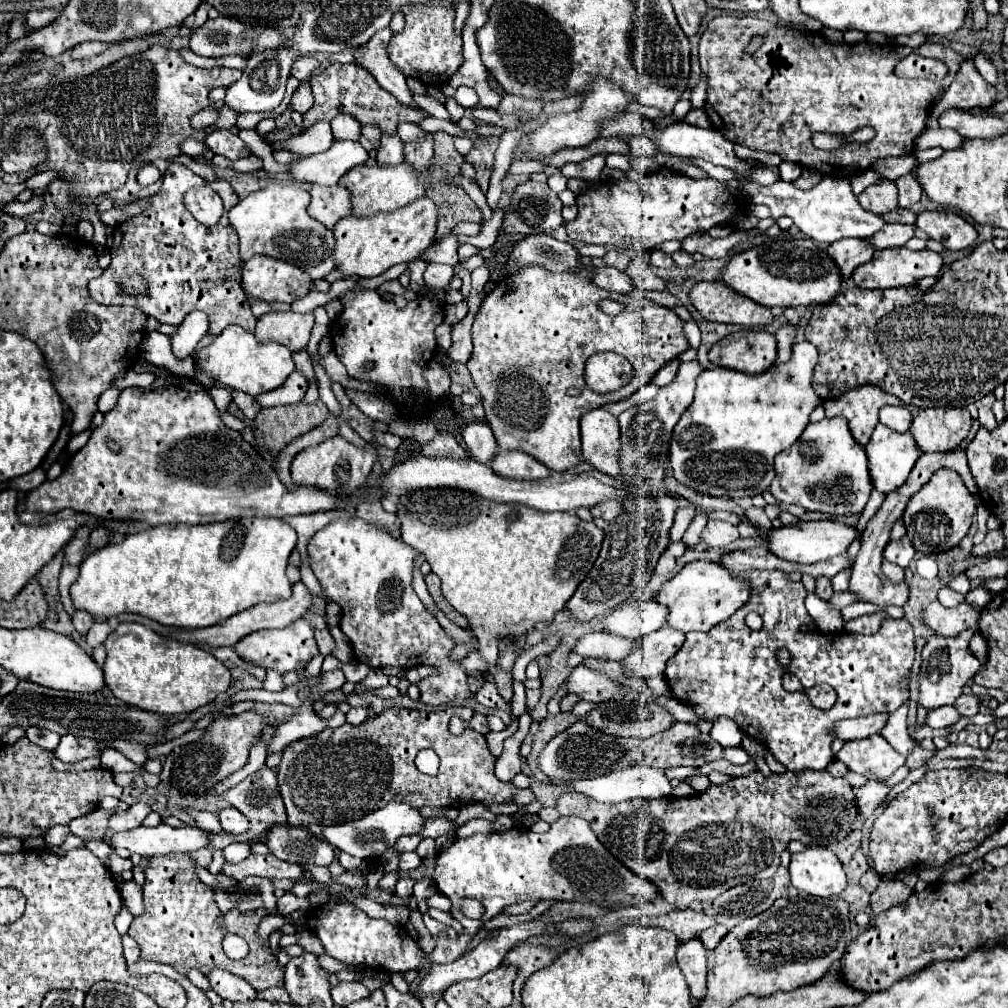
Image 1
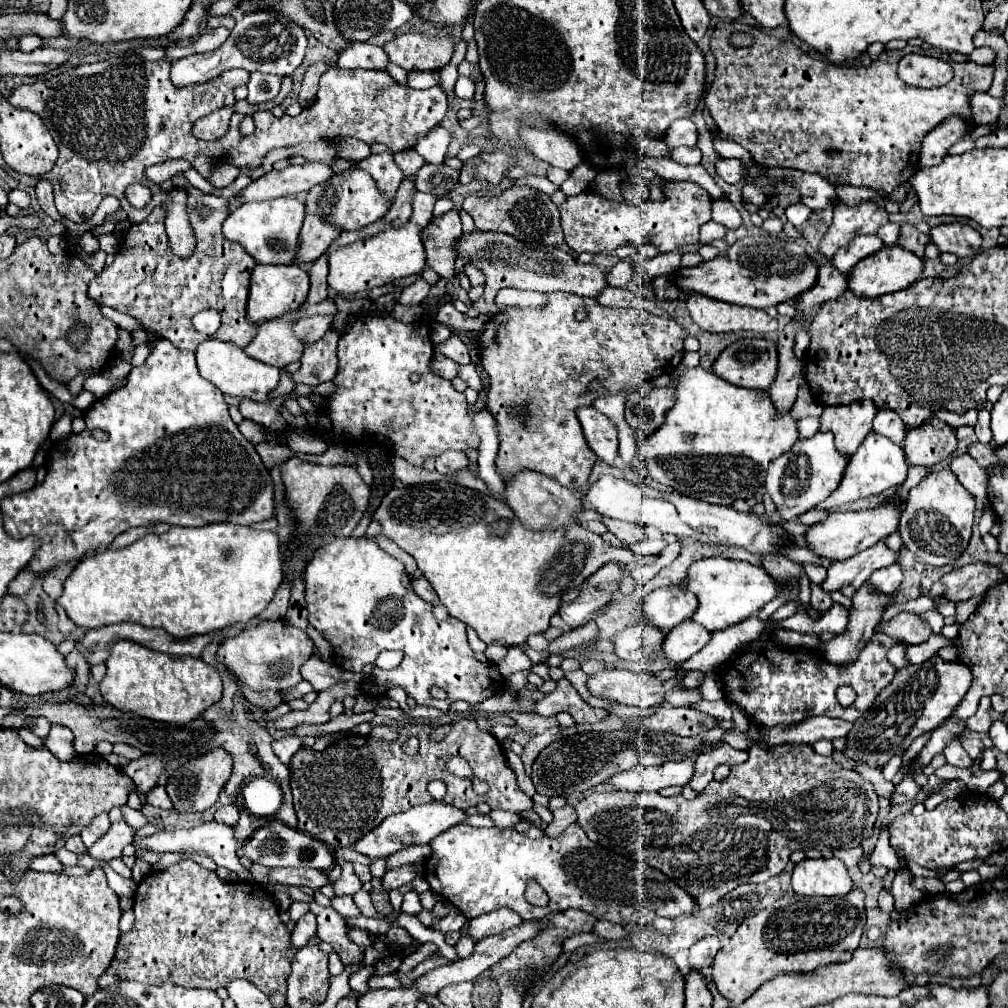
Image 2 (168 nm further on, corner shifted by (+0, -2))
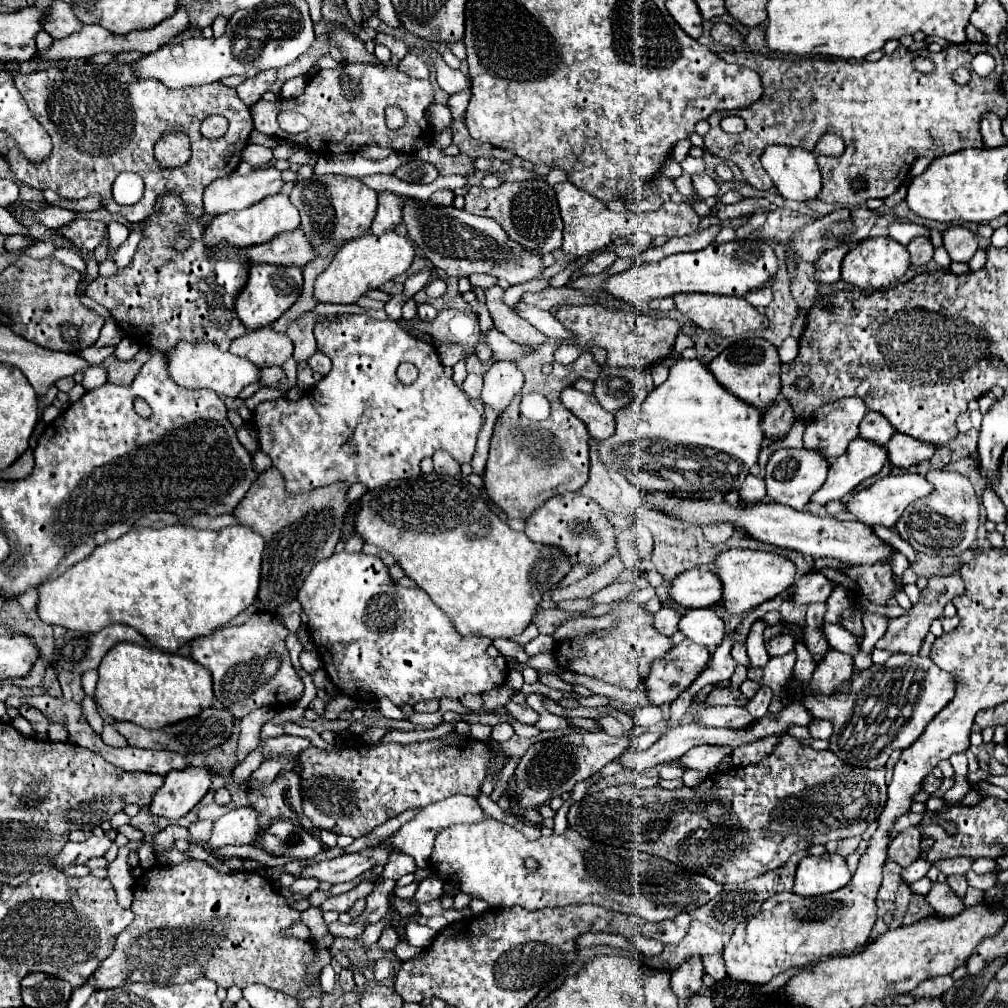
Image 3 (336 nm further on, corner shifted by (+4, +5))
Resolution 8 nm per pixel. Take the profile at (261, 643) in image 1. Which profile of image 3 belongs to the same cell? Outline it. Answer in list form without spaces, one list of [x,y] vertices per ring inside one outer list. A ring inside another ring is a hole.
[[[256,612],[242,626],[218,628],[208,636],[192,640],[192,658],[212,672],[214,696],[236,718],[244,718],[254,708],[282,708],[302,696],[304,684],[294,672],[284,644],[288,634],[290,630],[274,614]]]

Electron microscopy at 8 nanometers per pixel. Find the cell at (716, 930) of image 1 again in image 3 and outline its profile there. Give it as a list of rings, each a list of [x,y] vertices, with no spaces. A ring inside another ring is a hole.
[[[700,954],[688,956],[680,966],[672,968],[670,976],[672,976],[672,990],[682,1002],[686,1002],[686,998],[698,992],[702,986],[702,976],[704,976],[702,956]]]

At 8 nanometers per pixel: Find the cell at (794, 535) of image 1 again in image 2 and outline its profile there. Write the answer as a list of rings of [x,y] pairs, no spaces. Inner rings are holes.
[[[890,497],[888,501],[876,505],[874,509],[830,513],[824,523],[816,523],[804,537],[806,537],[808,547],[816,555],[828,557],[832,561],[842,561],[842,559],[848,559],[852,555],[856,555],[856,553],[860,553],[860,551],[876,545],[878,541],[886,539],[888,535],[892,535],[898,529],[902,509],[904,509],[904,501]]]

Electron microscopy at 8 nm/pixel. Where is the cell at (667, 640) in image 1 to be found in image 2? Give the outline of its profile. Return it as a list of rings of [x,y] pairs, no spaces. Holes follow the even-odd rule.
[[[686,619],[666,635],[662,649],[670,661],[686,661],[710,641],[710,635],[700,623]]]

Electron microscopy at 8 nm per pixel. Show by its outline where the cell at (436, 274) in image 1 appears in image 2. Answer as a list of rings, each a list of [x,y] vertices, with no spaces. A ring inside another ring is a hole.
[[[418,279],[418,281],[414,281],[412,285],[404,287],[398,303],[400,303],[400,305],[410,305],[410,307],[412,307],[412,305],[420,305],[420,303],[426,299],[428,291],[430,291],[430,285],[428,285],[424,279]]]

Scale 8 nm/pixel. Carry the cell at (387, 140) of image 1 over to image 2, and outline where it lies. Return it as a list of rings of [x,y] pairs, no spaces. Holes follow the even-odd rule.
[[[382,153],[382,155],[370,155],[364,161],[356,163],[354,167],[368,171],[374,181],[378,183],[382,195],[386,201],[394,201],[394,195],[398,191],[398,183],[402,183],[402,171],[398,169],[398,165],[394,163],[394,157],[390,153]]]

